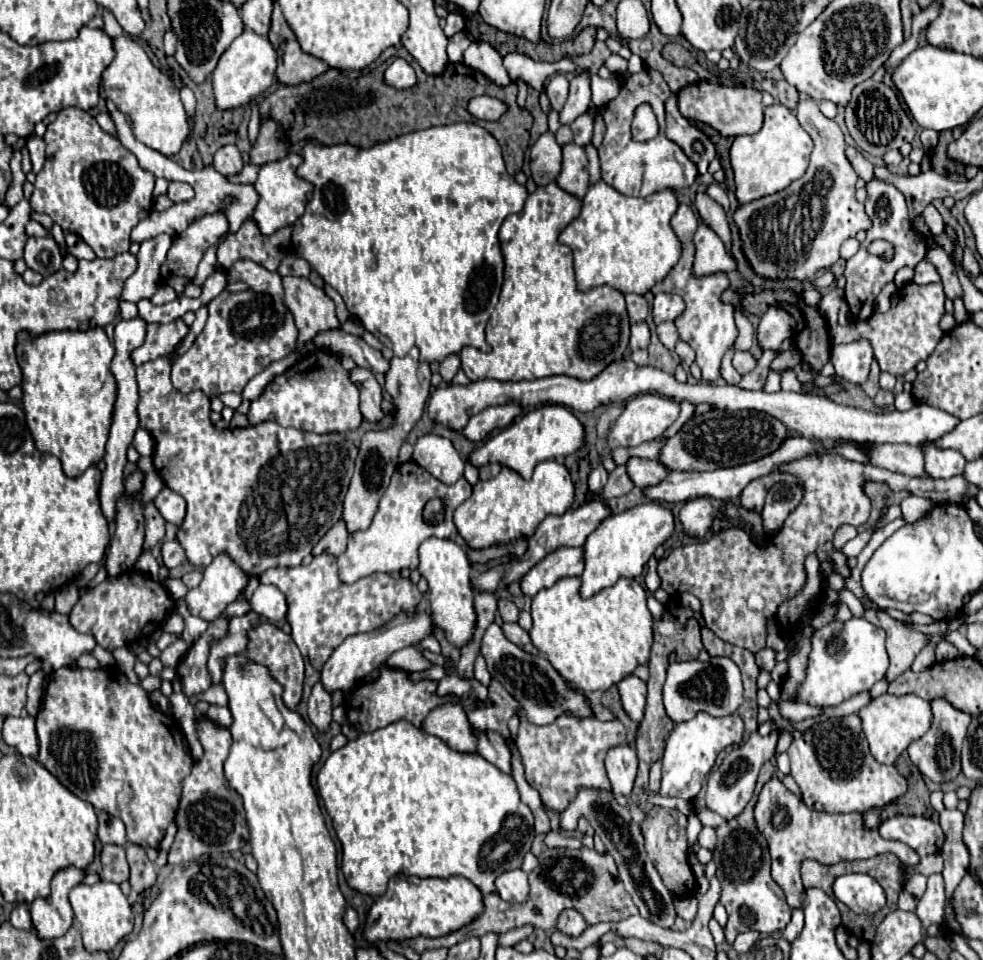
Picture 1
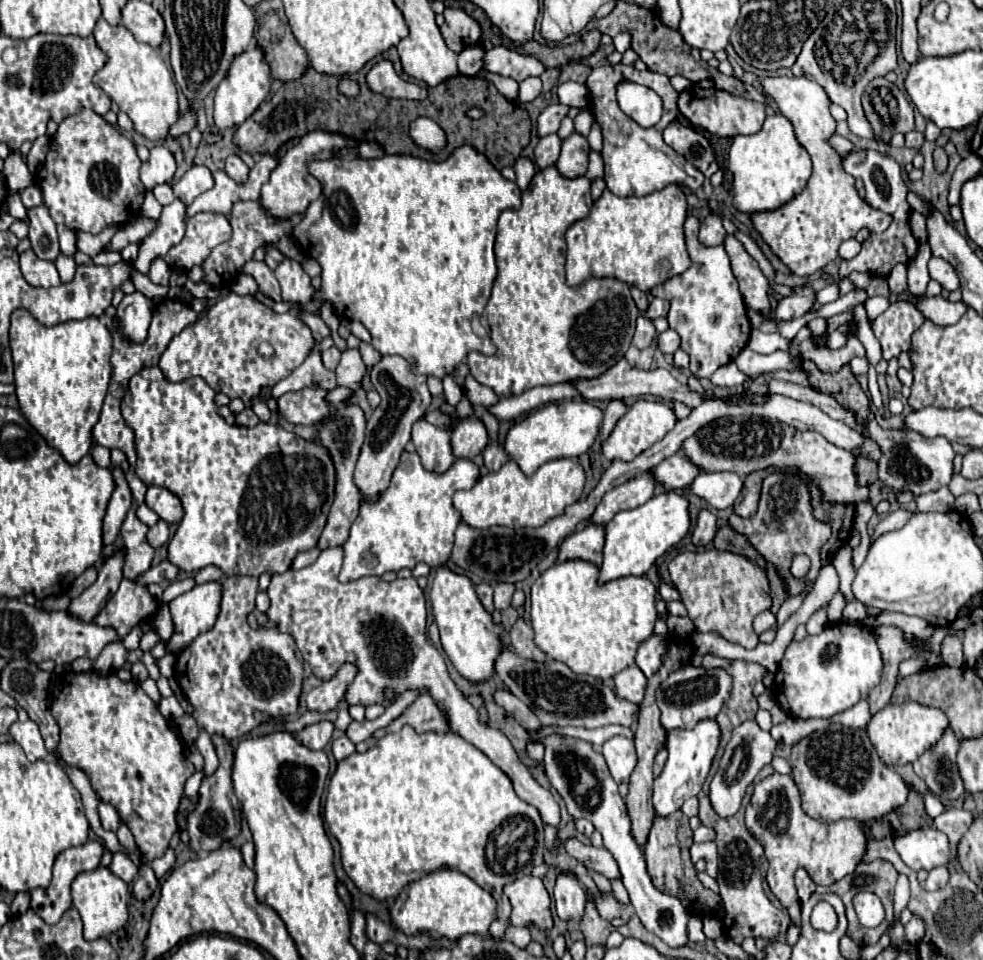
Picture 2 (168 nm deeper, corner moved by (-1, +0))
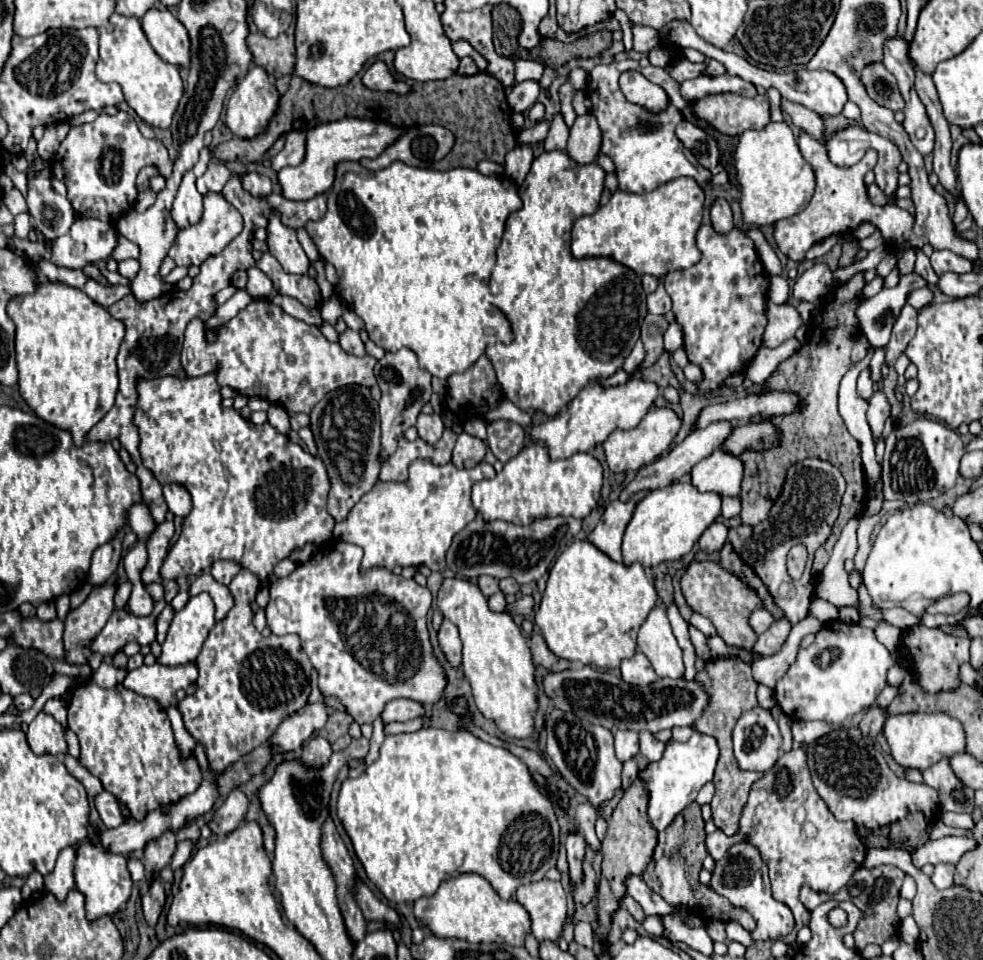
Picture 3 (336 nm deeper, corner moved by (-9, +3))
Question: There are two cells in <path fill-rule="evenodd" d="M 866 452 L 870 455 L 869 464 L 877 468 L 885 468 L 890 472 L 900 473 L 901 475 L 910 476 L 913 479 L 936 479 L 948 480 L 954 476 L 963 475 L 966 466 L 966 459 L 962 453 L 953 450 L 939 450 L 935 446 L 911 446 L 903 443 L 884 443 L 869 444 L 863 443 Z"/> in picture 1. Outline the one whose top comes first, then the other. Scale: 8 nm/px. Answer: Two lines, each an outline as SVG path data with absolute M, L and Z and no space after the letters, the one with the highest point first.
M863 443L870 455L869 464L885 468L890 472L910 476L913 479L929 479L924 468L925 456L921 446L903 443L869 444Z
M935 446L923 447L922 453L928 477L948 480L963 475L967 461L962 453L953 449L939 450Z

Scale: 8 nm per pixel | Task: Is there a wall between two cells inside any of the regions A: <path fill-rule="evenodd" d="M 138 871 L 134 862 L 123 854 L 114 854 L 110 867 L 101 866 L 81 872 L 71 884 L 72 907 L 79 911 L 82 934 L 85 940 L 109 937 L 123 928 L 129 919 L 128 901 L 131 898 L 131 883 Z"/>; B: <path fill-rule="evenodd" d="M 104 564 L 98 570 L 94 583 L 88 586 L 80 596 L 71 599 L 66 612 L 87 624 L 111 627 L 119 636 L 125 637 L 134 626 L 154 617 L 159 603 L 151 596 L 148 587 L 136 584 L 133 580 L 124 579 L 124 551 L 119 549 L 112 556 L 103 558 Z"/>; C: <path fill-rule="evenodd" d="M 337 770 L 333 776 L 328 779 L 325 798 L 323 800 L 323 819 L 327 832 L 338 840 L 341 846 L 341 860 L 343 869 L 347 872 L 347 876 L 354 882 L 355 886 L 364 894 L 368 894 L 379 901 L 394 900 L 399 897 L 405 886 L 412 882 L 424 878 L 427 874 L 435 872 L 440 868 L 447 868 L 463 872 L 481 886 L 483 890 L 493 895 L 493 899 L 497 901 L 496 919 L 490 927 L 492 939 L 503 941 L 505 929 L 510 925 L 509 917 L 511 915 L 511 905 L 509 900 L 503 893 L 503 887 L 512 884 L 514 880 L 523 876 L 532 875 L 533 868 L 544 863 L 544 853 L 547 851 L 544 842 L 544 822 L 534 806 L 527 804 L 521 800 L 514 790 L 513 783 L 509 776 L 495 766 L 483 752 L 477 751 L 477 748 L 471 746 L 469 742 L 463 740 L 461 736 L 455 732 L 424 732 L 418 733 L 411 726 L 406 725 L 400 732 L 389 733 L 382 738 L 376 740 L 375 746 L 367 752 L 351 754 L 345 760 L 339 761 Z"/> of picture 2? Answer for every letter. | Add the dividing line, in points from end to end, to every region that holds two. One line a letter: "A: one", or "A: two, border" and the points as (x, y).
A: two, border (110, 866), (110, 869), (116, 875), (130, 885)
B: two, border (124, 579), (98, 612), (94, 622)
C: one

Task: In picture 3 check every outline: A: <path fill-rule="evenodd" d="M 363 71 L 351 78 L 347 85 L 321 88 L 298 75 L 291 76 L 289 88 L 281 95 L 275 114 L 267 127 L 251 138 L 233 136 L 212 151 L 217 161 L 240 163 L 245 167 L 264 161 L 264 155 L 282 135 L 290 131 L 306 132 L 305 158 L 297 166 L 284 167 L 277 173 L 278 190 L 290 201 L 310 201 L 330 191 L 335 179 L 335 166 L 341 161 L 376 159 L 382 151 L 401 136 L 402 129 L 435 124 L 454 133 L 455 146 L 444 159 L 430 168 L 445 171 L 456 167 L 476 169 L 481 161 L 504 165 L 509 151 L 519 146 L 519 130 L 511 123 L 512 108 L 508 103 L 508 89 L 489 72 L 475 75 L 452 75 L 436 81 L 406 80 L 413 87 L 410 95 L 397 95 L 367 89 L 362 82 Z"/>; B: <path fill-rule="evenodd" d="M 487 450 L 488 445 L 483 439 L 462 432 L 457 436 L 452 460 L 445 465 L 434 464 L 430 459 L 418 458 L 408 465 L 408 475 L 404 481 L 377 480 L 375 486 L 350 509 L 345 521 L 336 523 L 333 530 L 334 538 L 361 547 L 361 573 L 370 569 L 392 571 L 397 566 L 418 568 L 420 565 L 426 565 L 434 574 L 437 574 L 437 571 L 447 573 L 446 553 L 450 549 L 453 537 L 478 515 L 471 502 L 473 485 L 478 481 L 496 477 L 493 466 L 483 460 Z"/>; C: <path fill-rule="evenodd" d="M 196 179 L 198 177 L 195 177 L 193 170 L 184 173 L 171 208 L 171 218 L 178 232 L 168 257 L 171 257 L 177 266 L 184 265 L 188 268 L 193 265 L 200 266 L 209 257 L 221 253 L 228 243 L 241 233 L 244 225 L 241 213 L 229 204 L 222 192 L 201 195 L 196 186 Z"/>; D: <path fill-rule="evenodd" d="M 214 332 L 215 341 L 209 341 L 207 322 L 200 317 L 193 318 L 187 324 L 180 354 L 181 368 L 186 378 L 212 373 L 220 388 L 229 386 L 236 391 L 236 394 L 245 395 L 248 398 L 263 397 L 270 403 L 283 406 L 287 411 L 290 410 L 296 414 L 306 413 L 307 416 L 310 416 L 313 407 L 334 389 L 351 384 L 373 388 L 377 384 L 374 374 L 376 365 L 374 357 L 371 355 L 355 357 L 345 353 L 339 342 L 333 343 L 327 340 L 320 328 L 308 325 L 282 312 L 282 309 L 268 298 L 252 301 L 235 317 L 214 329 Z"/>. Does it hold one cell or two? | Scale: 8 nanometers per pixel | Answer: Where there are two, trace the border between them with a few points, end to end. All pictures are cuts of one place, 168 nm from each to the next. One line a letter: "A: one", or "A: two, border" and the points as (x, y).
A: two, border (401, 129), (380, 120), (344, 116), (336, 120), (322, 121), (305, 131)
B: two, border (451, 461), (461, 468), (469, 468), (483, 461)
C: two, border (203, 195), (203, 210), (200, 218), (194, 224), (178, 231)
D: one

